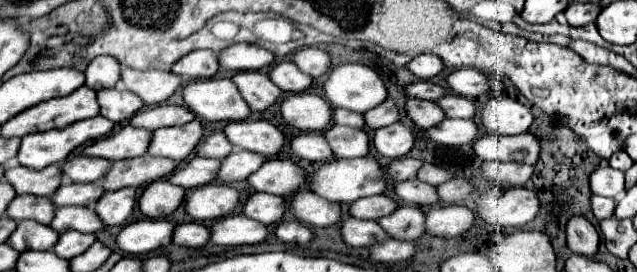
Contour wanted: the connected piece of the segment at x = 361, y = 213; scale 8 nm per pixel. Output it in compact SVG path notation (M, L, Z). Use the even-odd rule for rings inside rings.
M373 195L373 197L363 197L355 203L351 203L349 213L357 219L381 219L397 209L397 203L387 197L387 195Z

